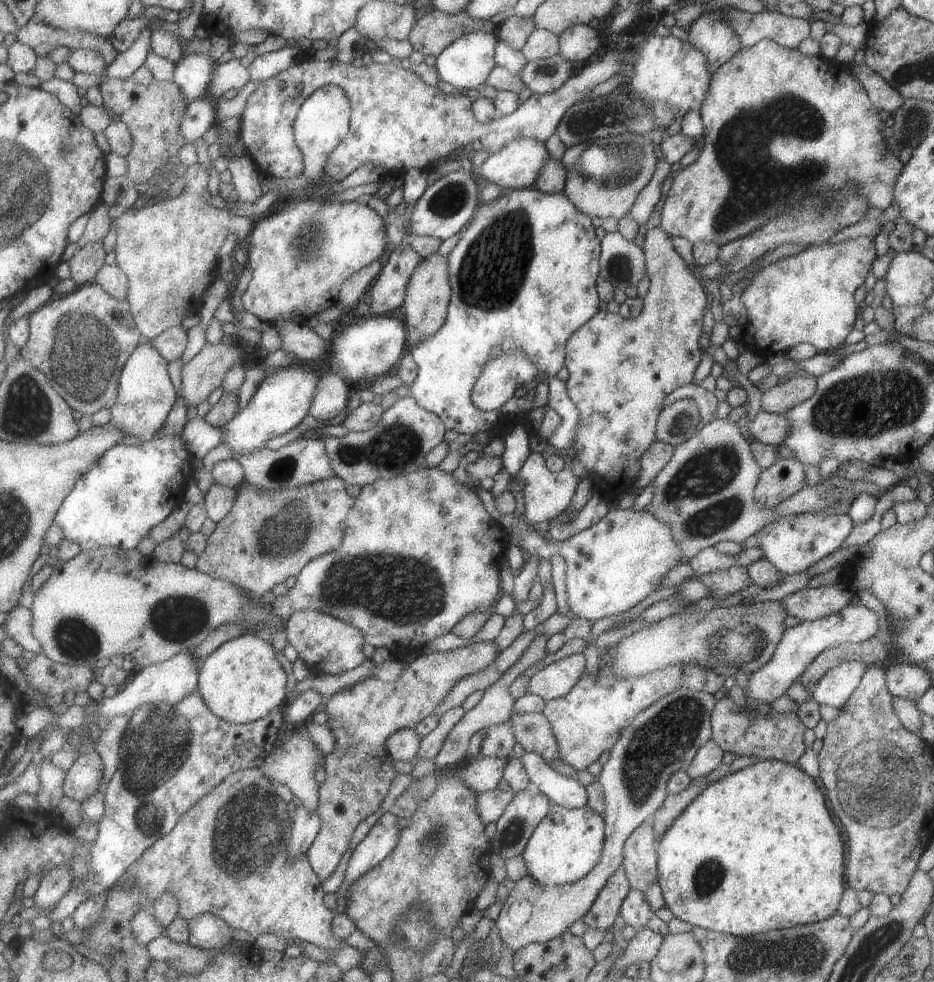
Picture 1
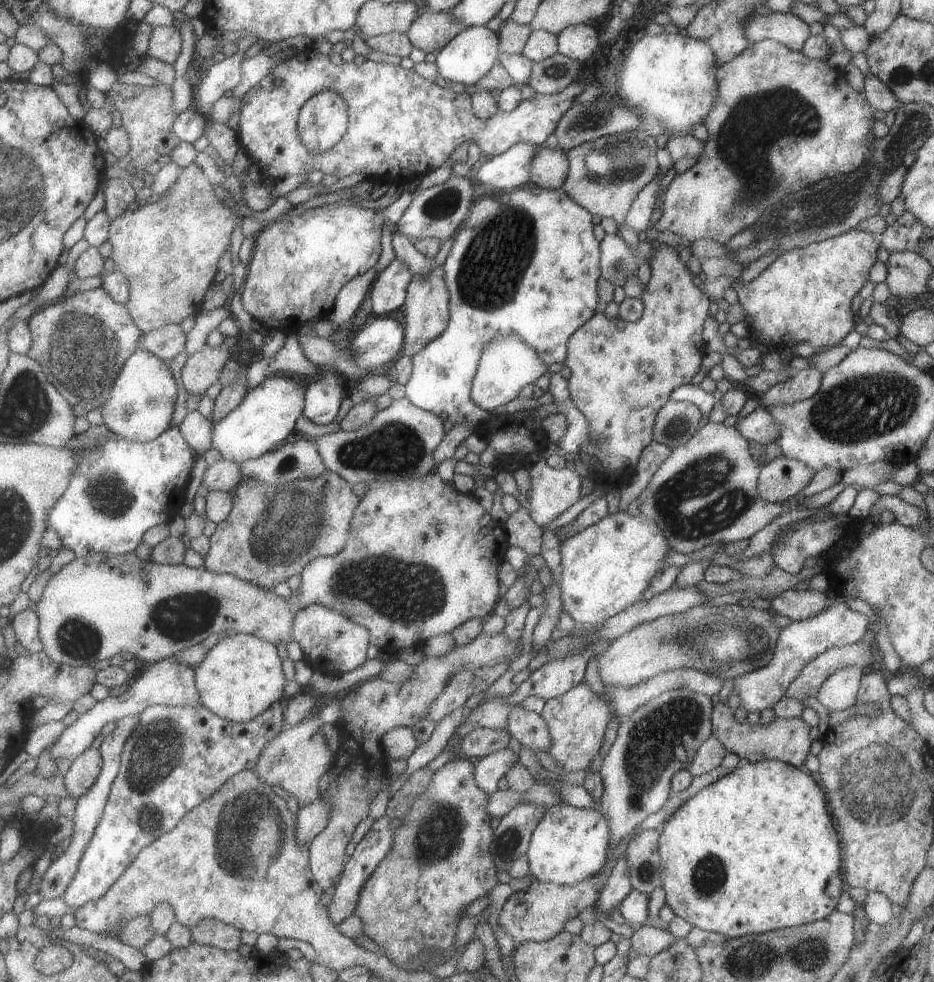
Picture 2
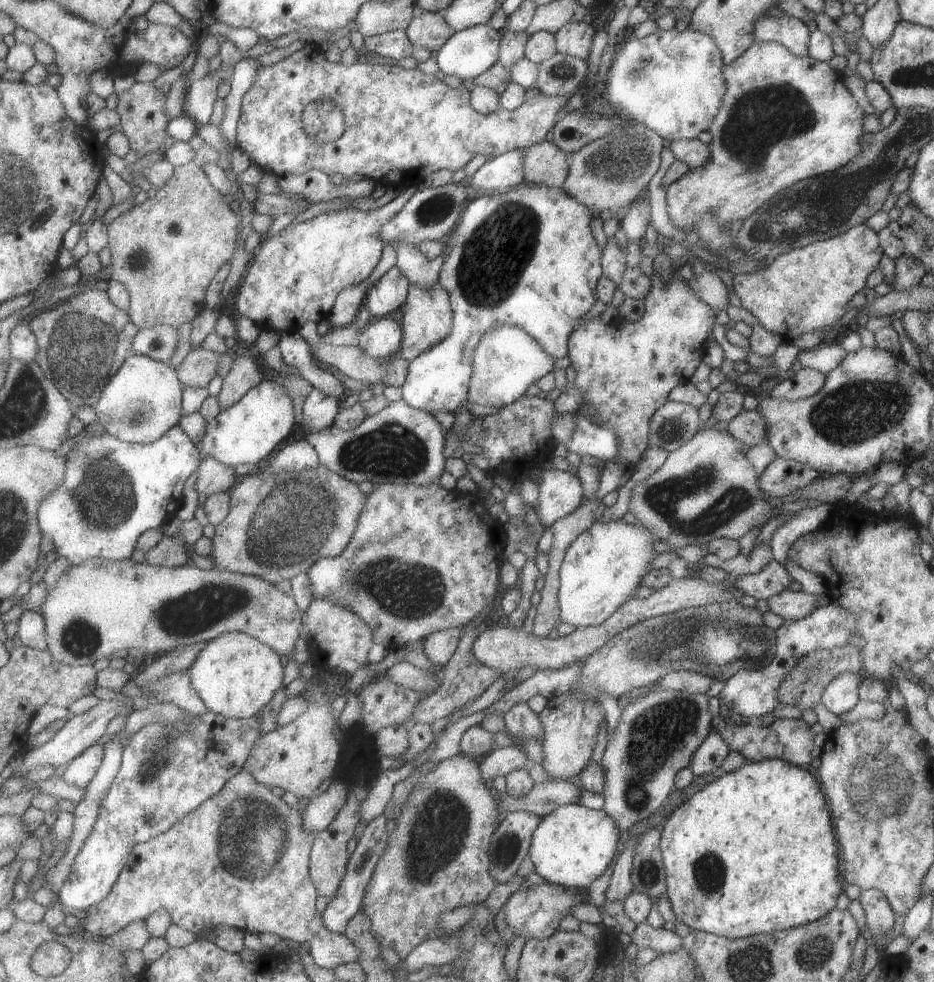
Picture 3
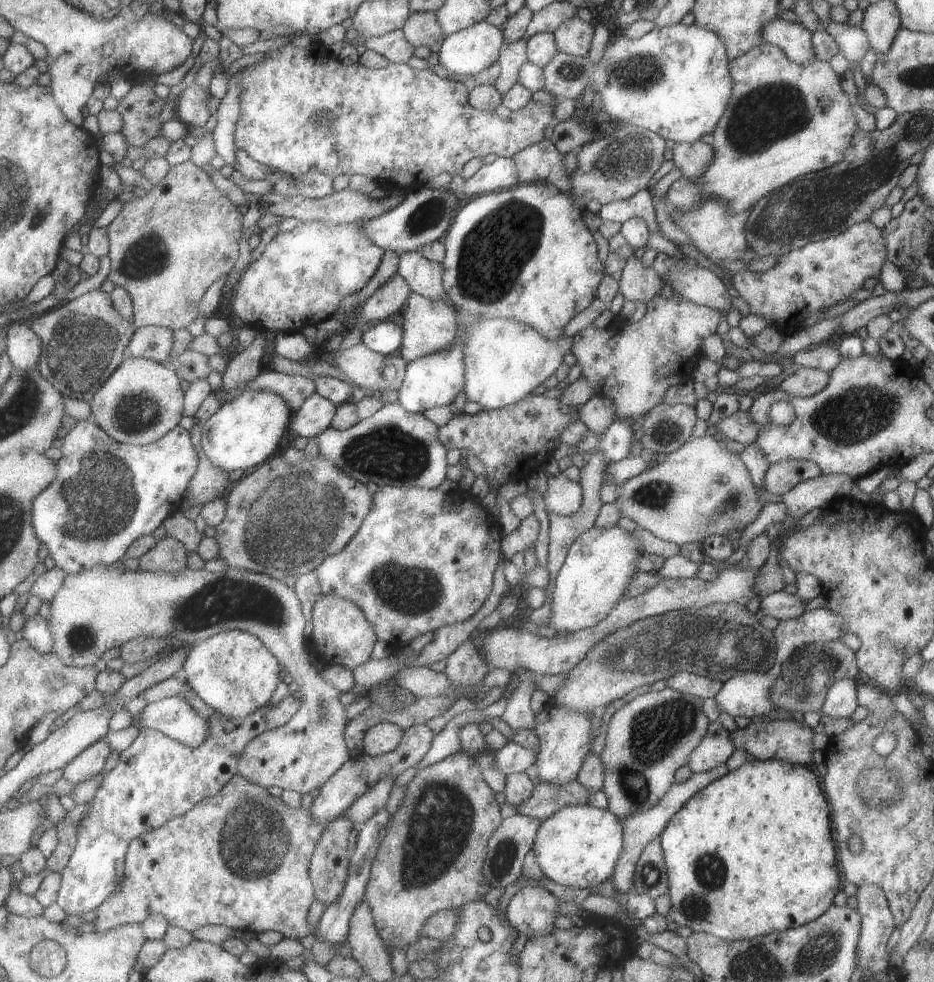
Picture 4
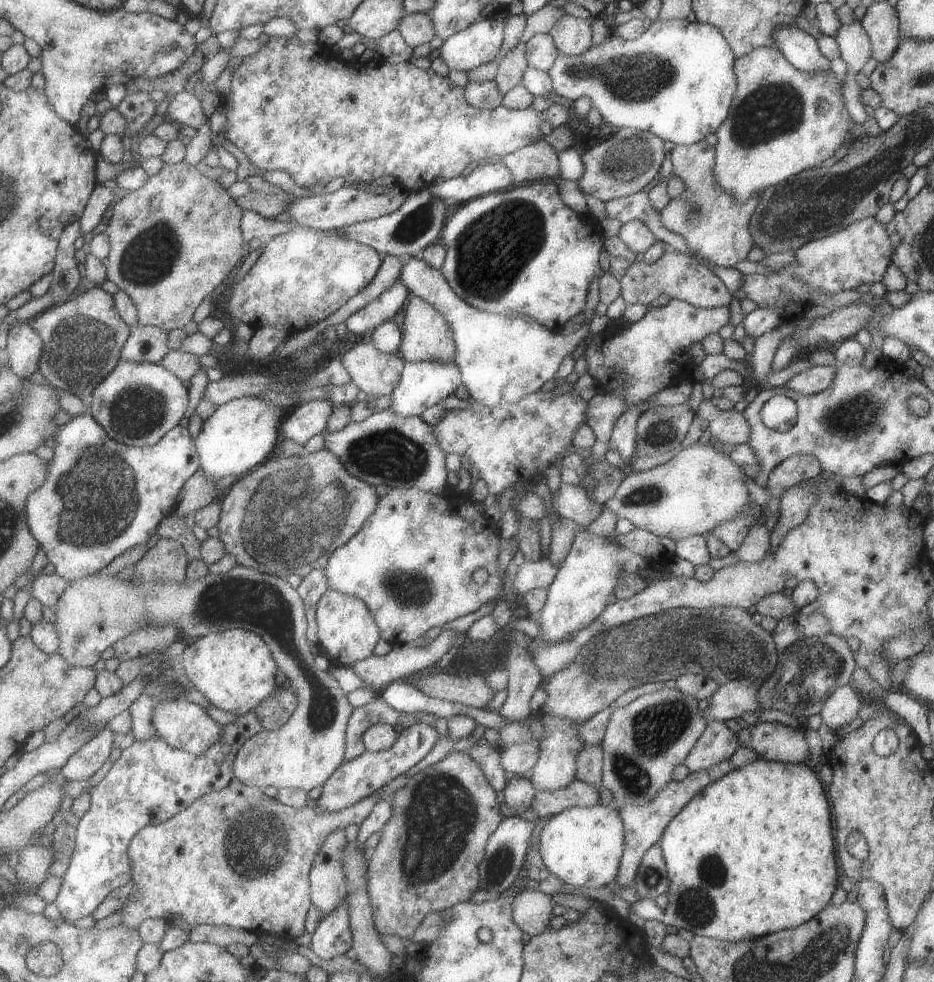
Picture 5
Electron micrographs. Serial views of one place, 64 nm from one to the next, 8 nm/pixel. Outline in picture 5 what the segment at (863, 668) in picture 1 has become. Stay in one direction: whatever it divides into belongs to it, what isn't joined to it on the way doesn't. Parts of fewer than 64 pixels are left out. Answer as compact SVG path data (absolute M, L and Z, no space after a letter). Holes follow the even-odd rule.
M852 682L840 685L830 691L820 715L823 722L835 732L843 724L855 719L863 706L861 694Z

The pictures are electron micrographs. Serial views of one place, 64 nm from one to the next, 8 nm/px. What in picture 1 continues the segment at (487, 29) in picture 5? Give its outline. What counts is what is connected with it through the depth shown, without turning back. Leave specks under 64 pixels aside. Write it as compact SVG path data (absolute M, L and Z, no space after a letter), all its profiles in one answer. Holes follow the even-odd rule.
M476 32L463 36L437 58L436 68L440 78L459 89L478 88L481 90L498 66L497 46L499 40L500 37L495 33Z

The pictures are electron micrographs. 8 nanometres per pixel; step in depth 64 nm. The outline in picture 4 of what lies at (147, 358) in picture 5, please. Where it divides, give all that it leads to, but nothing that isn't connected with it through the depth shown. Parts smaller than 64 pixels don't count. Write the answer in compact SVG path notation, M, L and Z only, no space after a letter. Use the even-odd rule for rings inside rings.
M150 325L137 330L128 356L146 357L164 364L171 364L176 353L176 330L170 327Z

